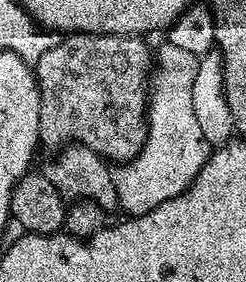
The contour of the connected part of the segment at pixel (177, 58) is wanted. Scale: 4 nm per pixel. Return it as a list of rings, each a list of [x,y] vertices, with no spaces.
[[[166,41],[155,50],[155,73],[151,78],[149,91],[149,105],[147,107],[147,121],[149,134],[145,137],[145,143],[141,151],[129,162],[122,162],[112,171],[115,184],[115,192],[118,193],[117,205],[129,216],[146,214],[159,204],[171,200],[175,196],[187,190],[199,176],[203,164],[208,160],[211,147],[209,141],[199,129],[199,119],[195,117],[195,107],[192,100],[192,89],[195,88],[195,74],[199,65],[198,55],[186,52],[184,48],[175,48],[175,44]]]

